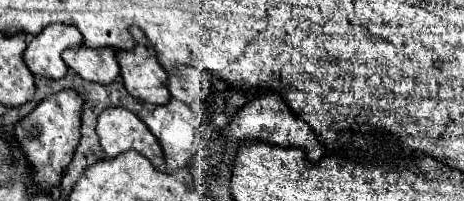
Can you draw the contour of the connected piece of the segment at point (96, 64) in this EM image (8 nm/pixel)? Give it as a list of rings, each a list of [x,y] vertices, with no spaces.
[[[101,47],[101,49],[67,49],[63,53],[65,63],[85,77],[85,81],[95,81],[101,85],[109,85],[119,77],[119,65],[115,61],[115,49],[113,47]]]

